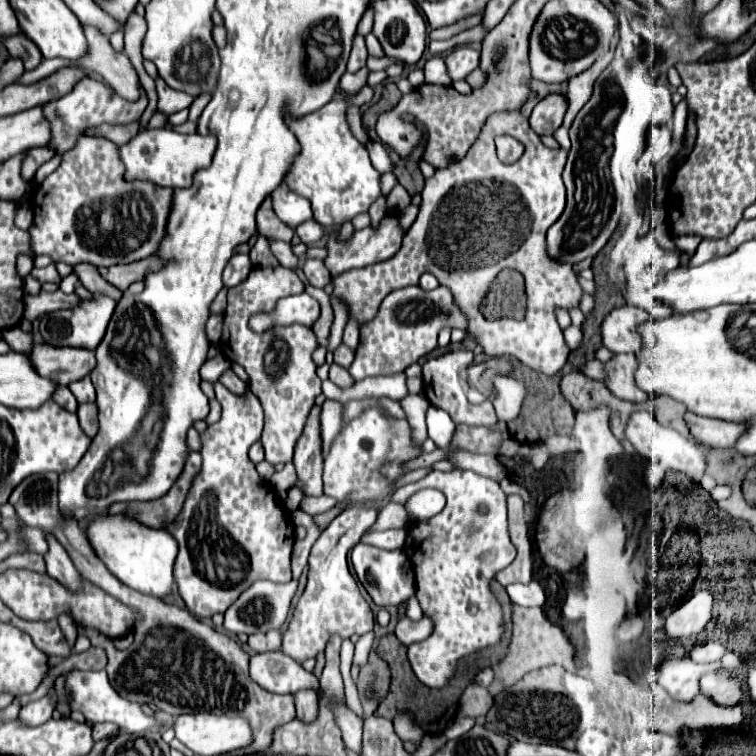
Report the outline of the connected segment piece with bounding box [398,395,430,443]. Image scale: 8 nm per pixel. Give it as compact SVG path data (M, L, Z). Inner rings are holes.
M406 395L398 403L404 409L408 423L414 427L414 439L418 443L424 443L424 439L428 437L424 415L426 415L426 409L428 409L430 403L426 401L424 395Z

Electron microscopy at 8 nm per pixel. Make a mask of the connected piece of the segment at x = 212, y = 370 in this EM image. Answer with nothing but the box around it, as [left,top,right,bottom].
[200,355,230,383]

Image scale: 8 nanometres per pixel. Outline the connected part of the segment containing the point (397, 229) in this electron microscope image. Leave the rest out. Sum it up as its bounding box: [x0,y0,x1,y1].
[324,213,404,275]

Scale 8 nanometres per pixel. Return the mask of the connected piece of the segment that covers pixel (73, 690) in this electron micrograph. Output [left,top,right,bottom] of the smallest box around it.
[66,671,158,733]

